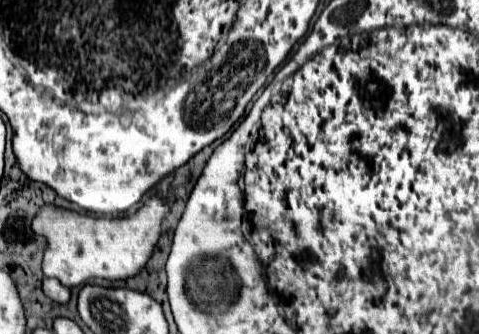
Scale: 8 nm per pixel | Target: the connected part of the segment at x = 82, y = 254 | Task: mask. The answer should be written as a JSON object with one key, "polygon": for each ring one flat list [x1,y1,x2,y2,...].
{"polygon":[[153,195,127,217,93,217,89,213,75,213,59,209,55,205,45,205,33,217,31,228,34,233,47,239,43,273,45,277,55,277,67,287,85,285,89,279,109,279,121,281,137,277,153,255,157,239,161,235,161,223,167,215,167,199]]}

